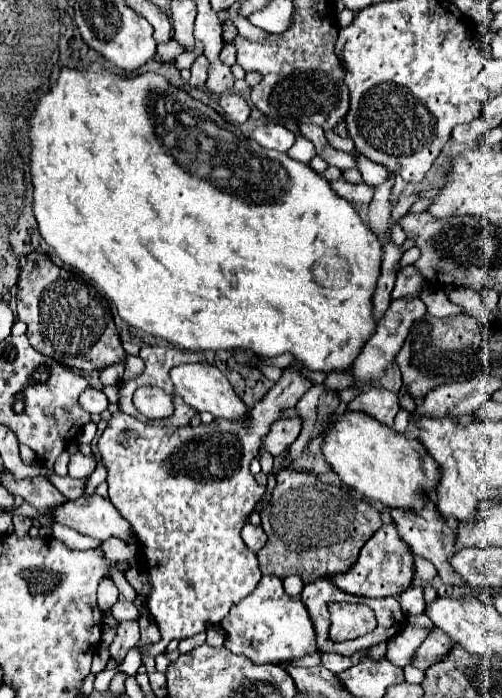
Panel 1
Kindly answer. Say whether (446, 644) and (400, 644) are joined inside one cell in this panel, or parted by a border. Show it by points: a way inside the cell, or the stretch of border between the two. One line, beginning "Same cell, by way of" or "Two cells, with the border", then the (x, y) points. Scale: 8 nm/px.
Two cells, with the border (411, 664), (413, 656), (416, 654), (416, 649), (420, 647), (420, 645), (426, 640), (426, 637), (428, 635), (431, 635), (437, 628)

